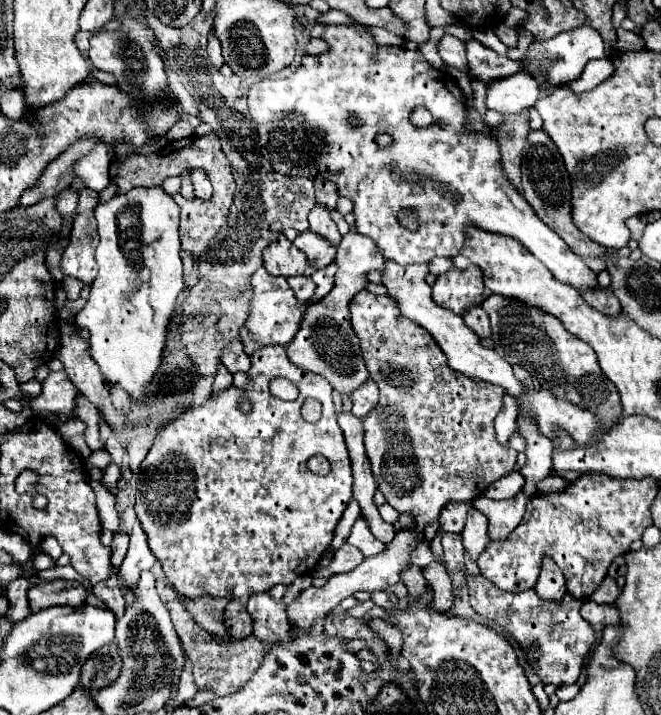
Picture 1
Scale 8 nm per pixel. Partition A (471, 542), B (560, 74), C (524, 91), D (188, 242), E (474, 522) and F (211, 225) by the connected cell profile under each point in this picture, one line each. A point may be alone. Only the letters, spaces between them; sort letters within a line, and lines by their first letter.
A E
B
C
D F

